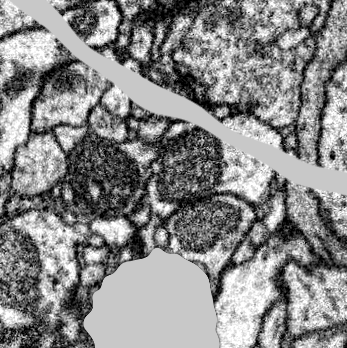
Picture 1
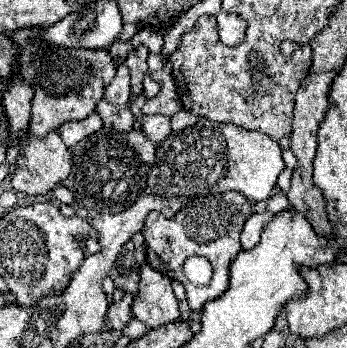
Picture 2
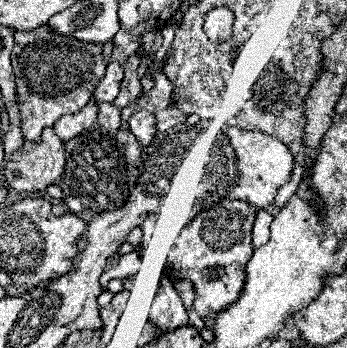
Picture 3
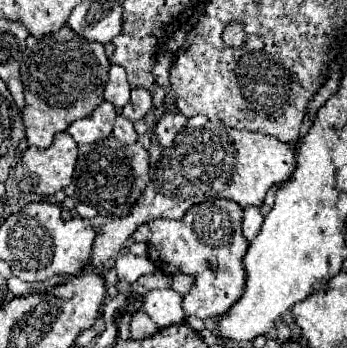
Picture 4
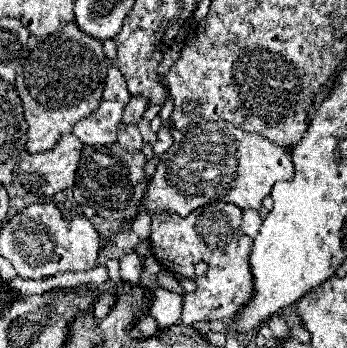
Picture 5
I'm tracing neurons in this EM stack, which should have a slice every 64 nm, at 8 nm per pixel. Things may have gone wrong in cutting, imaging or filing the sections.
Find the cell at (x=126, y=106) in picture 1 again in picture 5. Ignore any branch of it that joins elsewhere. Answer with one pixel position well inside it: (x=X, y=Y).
(x=116, y=88)

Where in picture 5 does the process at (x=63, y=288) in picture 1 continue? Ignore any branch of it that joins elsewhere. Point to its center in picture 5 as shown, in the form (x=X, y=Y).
(x=39, y=243)

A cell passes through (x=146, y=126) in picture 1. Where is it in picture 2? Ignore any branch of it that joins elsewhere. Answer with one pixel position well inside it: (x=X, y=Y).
(x=157, y=128)

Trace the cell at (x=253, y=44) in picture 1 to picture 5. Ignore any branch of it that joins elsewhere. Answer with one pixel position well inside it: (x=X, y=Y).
(x=274, y=37)

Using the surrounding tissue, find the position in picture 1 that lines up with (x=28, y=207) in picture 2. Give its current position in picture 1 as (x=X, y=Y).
(x=24, y=214)

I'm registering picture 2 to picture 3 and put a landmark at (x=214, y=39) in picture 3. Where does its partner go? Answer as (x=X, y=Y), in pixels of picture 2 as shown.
(x=228, y=46)

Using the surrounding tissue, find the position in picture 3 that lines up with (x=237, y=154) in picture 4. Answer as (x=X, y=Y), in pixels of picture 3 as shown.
(x=241, y=156)

